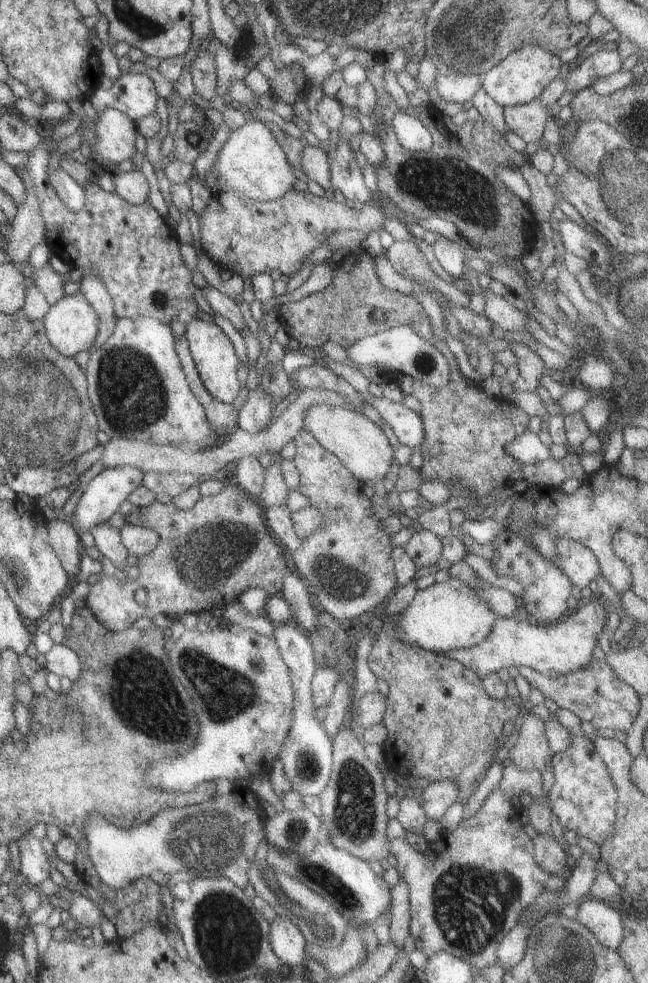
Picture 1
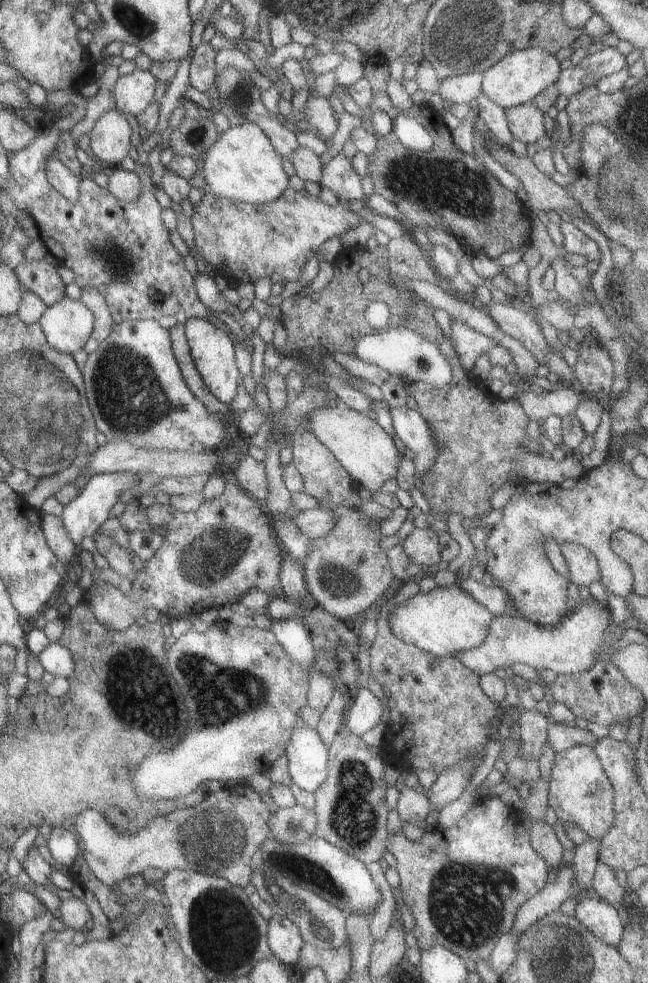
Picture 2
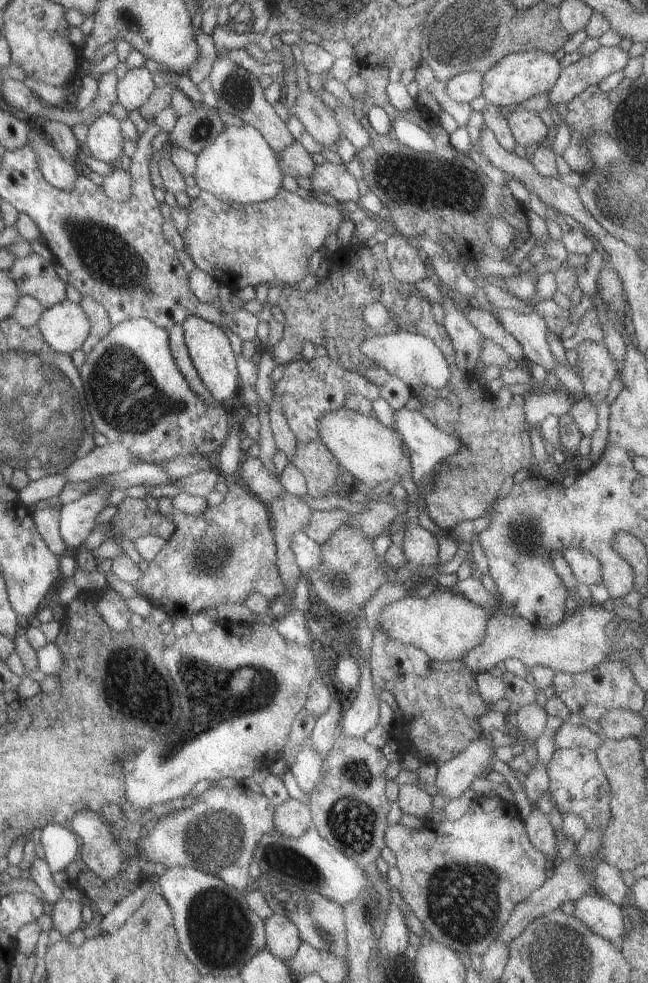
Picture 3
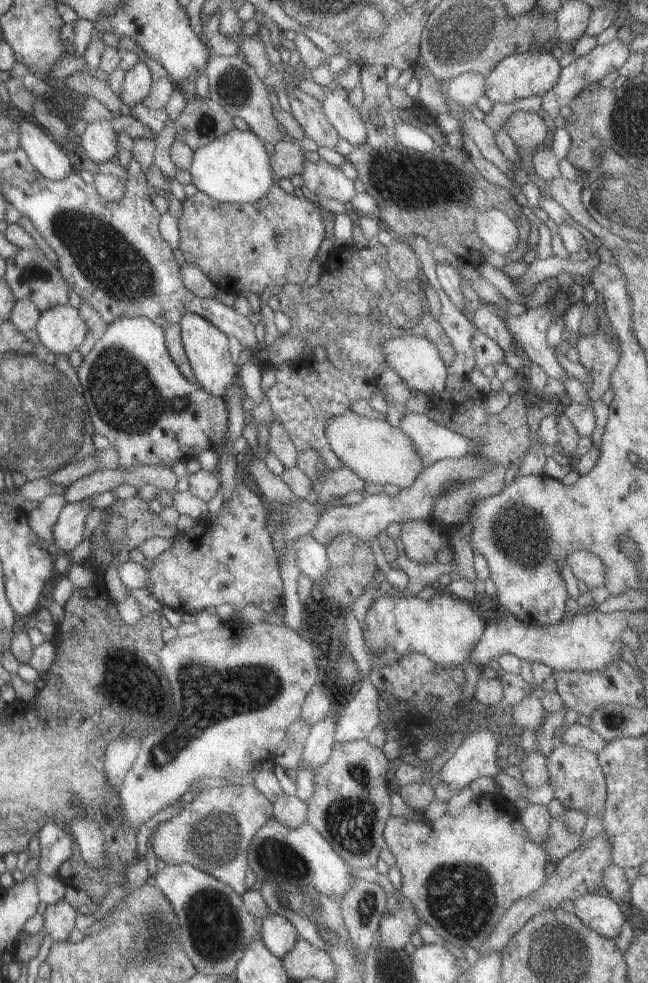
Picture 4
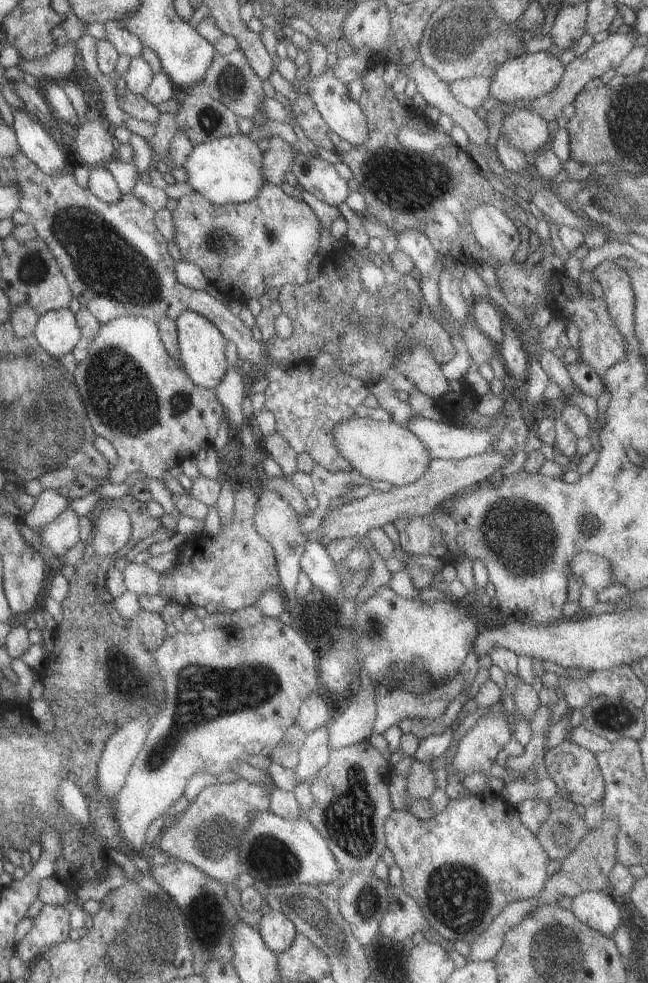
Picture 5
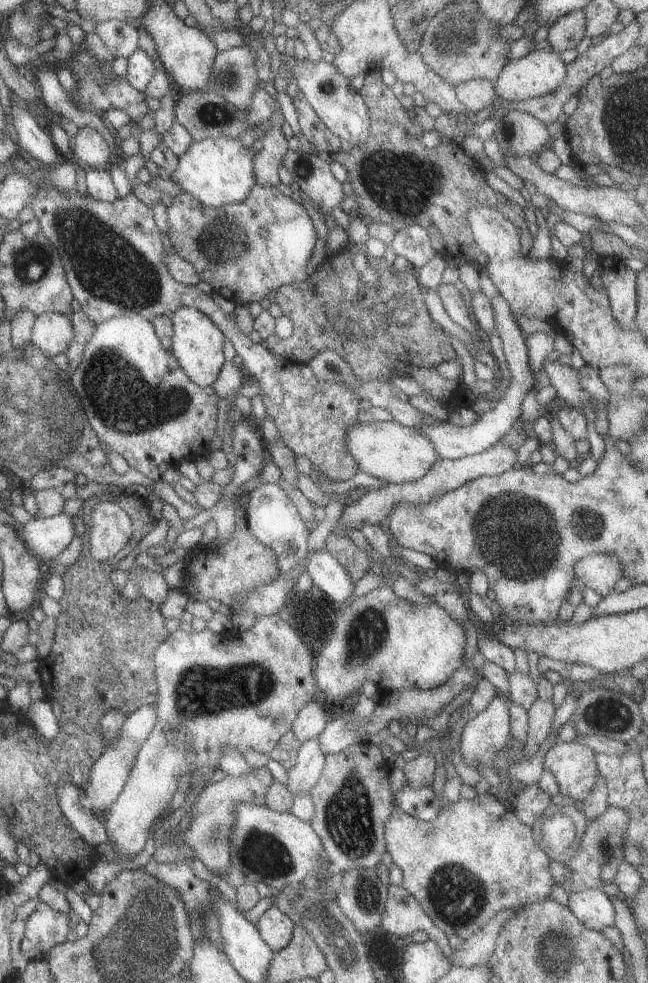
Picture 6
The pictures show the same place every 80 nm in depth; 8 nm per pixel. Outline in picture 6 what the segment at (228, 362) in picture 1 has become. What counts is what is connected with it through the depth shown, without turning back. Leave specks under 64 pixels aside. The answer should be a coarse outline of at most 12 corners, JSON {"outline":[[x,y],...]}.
{"outline":[[179,307],[170,353],[199,388],[224,363],[223,333],[193,307]]}

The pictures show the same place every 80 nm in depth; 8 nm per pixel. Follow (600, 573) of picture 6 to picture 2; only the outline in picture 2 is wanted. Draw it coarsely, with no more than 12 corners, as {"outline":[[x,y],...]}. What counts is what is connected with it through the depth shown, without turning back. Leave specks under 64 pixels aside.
{"outline":[[559,546],[567,582],[600,581],[597,560],[583,546]]}

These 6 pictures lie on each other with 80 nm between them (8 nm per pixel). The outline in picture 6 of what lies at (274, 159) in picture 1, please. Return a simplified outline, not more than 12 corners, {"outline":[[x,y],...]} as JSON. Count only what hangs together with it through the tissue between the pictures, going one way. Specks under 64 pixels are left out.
{"outline":[[238,137],[193,140],[171,180],[201,205],[241,202],[253,149]]}

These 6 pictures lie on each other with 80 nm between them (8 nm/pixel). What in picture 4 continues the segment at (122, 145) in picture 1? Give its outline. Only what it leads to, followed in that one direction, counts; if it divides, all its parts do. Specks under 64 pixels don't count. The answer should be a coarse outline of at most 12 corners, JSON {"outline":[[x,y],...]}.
{"outline":[[89,122],[74,149],[95,164],[113,161],[117,133]]}

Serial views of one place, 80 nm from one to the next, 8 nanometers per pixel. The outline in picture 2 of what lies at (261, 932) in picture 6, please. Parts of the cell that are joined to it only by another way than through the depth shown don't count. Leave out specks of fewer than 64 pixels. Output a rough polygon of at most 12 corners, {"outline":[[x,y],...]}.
{"outline":[[272,915],[266,940],[272,956],[294,965],[304,943],[286,917]]}

